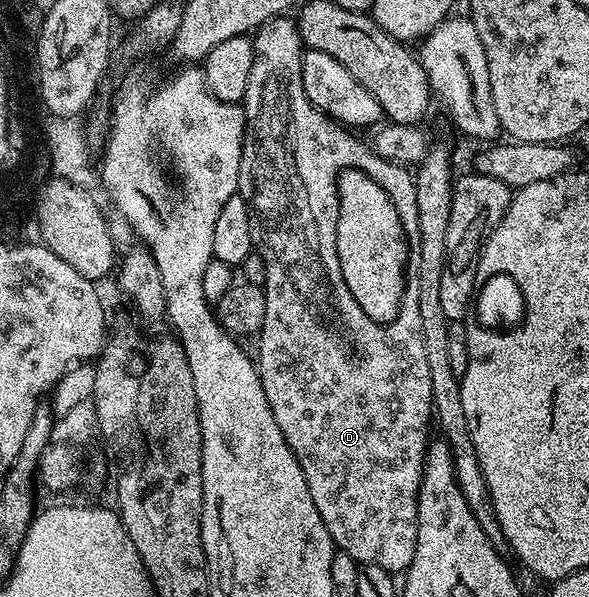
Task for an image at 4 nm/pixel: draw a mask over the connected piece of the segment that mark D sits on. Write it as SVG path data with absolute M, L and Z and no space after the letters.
M291 16L273 17L266 25L260 26L252 41L252 66L250 81L246 83L246 95L242 102L246 128L244 146L240 160L239 196L248 205L248 214L252 224L252 243L255 252L260 253L259 260L264 266L264 298L266 299L266 319L262 323L258 340L260 340L260 357L258 368L262 379L262 391L266 391L266 399L270 403L270 411L274 411L274 419L278 427L282 427L282 435L294 451L298 463L302 467L302 475L306 475L306 487L310 487L310 499L314 499L314 507L318 507L318 515L322 515L322 523L326 523L326 531L330 531L332 544L339 552L353 557L361 566L376 564L388 573L400 575L407 570L414 559L414 551L418 543L418 499L420 484L424 478L424 467L428 455L428 424L433 424L434 412L431 393L430 366L426 359L429 342L424 340L422 331L422 315L418 315L418 295L404 305L404 317L393 321L396 329L376 329L376 321L368 321L356 305L352 305L352 297L348 297L348 289L344 289L344 281L340 281L340 269L336 269L336 253L332 253L332 229L338 229L338 193L332 193L332 173L336 173L340 165L359 165L368 169L376 177L377 183L385 187L392 185L411 186L413 174L405 166L387 161L372 152L356 137L351 137L347 128L341 127L328 114L314 108L306 91L302 87L302 59L306 49L300 39L300 31Z

